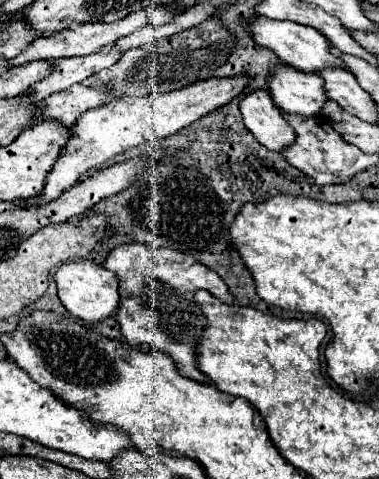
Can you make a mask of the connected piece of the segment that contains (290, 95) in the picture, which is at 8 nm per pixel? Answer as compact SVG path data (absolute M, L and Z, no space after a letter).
M292 66L274 70L270 78L270 96L278 108L302 118L320 116L324 102L328 102L322 76L298 72Z

